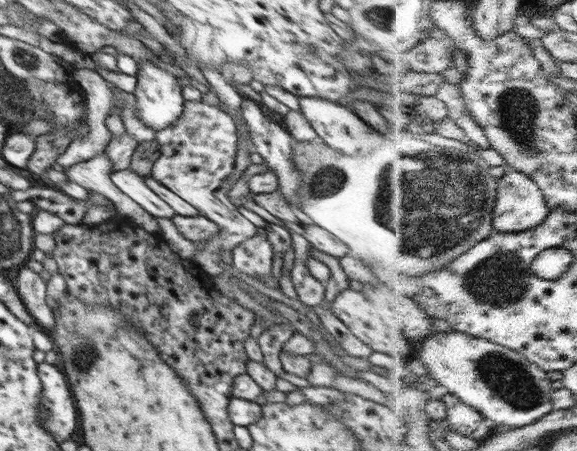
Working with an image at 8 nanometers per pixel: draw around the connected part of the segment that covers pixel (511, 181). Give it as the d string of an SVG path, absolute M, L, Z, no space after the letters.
M515 170L505 174L500 179L498 203L494 210L495 228L503 233L523 232L541 226L552 213L552 208L547 202L546 193L540 184L525 171Z

